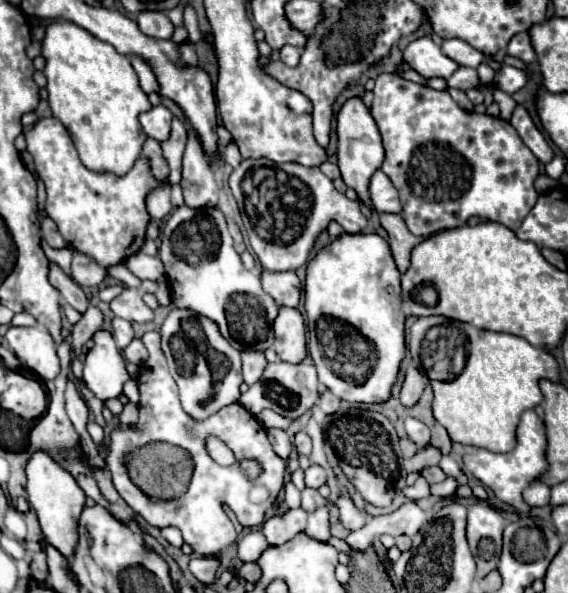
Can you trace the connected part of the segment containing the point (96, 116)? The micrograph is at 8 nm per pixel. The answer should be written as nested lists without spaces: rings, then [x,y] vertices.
[[[55,19],[45,27],[45,37],[41,41],[41,55],[45,57],[45,77],[47,77],[47,91],[49,91],[49,105],[53,115],[65,125],[69,131],[83,165],[91,171],[111,171],[117,175],[125,175],[135,159],[141,155],[141,147],[145,141],[145,133],[139,125],[139,113],[149,111],[151,103],[147,95],[139,87],[139,77],[131,67],[129,59],[115,51],[113,45],[97,39],[83,27]]]

